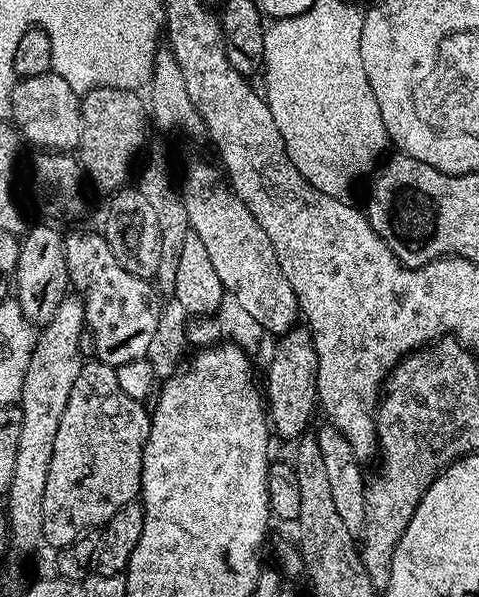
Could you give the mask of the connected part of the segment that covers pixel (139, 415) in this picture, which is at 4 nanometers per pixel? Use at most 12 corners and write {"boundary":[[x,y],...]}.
{"boundary":[[83,361],[60,416],[43,543],[139,497],[150,414]]}

